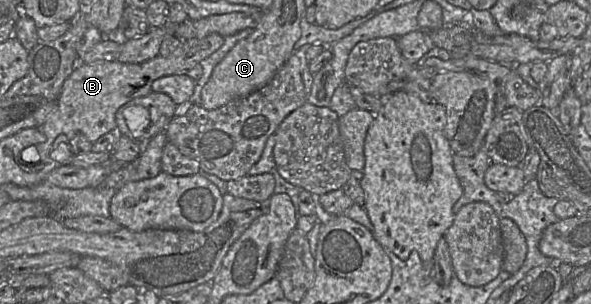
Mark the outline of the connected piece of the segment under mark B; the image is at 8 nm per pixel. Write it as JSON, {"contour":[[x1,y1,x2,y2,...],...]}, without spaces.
{"contour":[[213,33,202,39,192,38,183,41,182,46,167,57,158,55,139,64,119,61,97,61,91,64,78,62,62,86,60,95,56,99,56,107,48,115,44,124,36,127,47,138,45,143,36,145,40,156,43,157,47,154,48,145,52,144,59,134,64,134,71,139,81,133,94,143,102,135,116,130,115,115,120,107,135,98,151,93,152,83,156,79,186,73,187,70,221,48,224,42,225,37]]}

